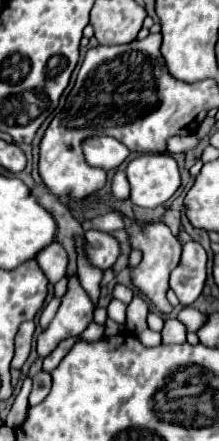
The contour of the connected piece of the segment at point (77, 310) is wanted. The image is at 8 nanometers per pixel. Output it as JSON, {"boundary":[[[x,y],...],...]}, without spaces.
{"boundary":[[[67,277],[67,293],[61,297],[61,305],[47,325],[45,331],[37,337],[39,357],[47,357],[63,339],[83,333],[83,329],[93,321],[93,303],[85,289],[79,285],[77,277]]]}

